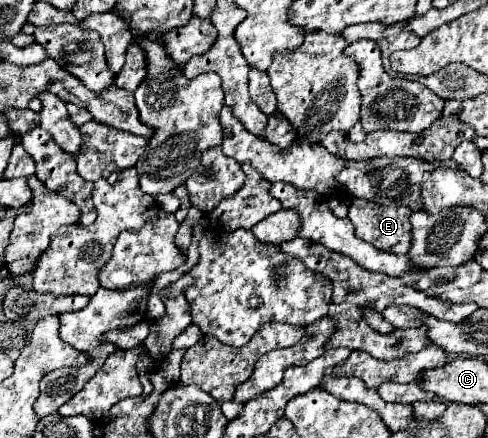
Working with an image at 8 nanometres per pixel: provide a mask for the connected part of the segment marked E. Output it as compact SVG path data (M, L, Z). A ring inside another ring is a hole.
M355 198L349 208L349 220L355 224L357 238L389 250L407 254L411 248L411 222L407 206L383 206Z

